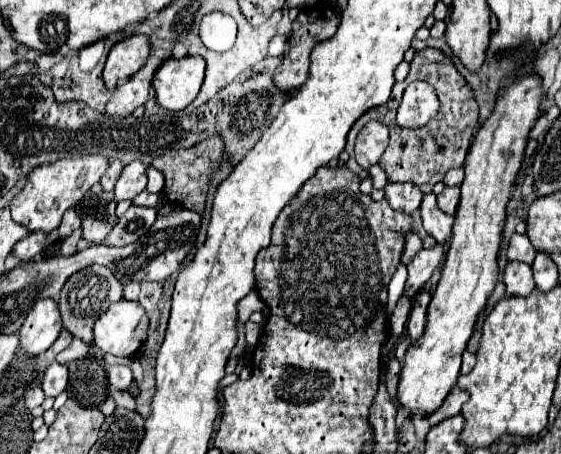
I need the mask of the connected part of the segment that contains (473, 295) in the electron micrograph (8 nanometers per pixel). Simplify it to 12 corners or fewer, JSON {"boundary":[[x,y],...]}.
{"boundary":[[544,97],[498,99],[466,179],[422,339],[396,403],[430,415],[498,277],[506,205]]}

